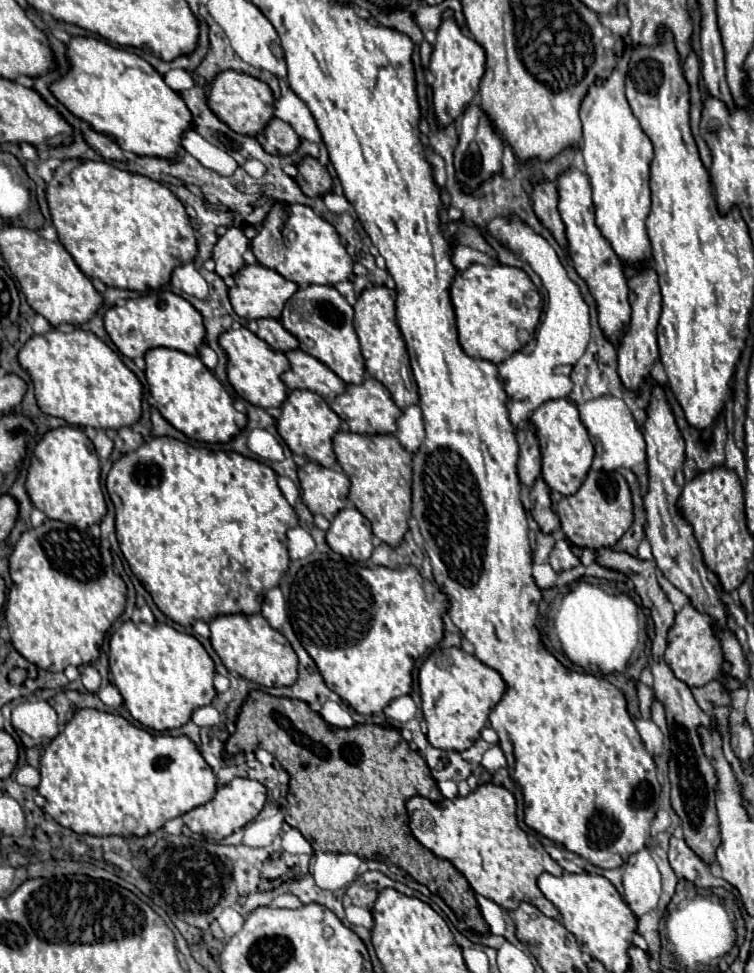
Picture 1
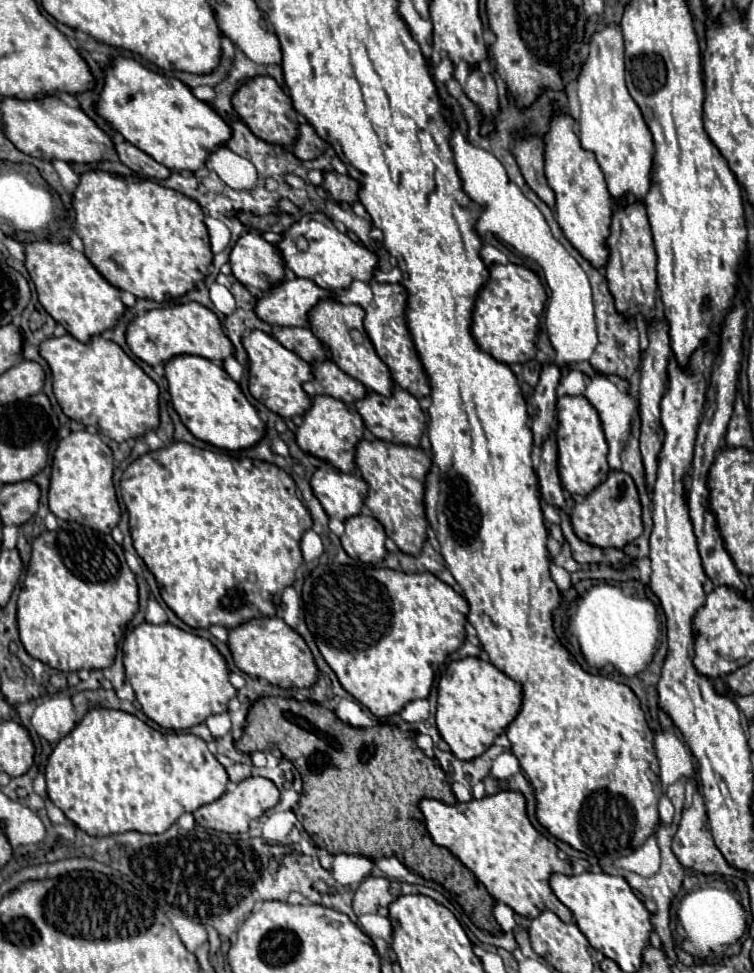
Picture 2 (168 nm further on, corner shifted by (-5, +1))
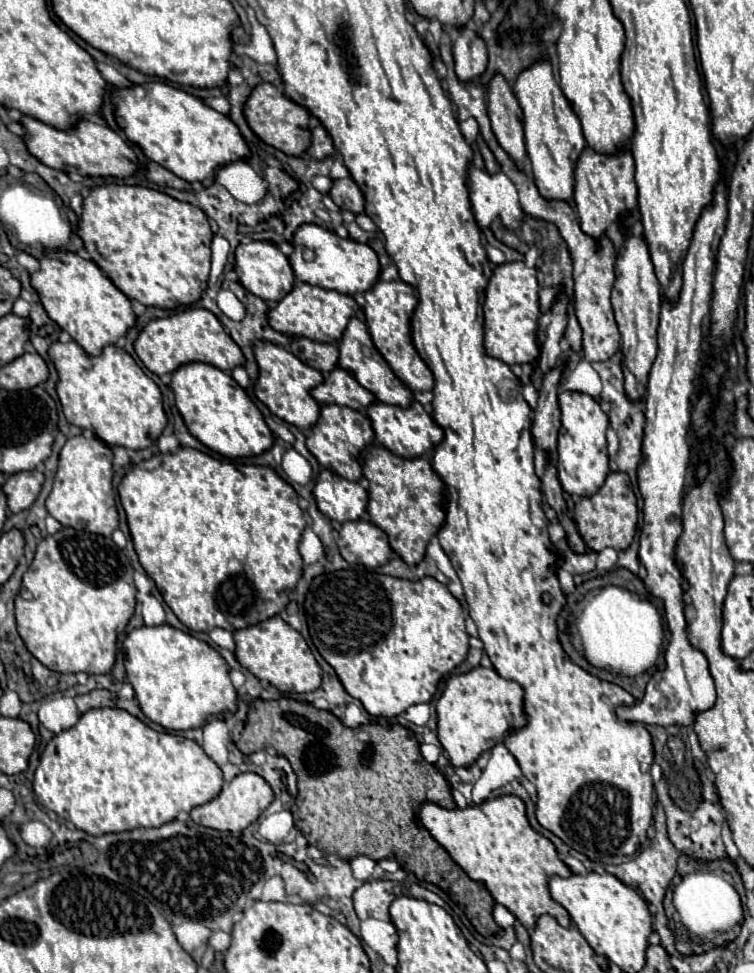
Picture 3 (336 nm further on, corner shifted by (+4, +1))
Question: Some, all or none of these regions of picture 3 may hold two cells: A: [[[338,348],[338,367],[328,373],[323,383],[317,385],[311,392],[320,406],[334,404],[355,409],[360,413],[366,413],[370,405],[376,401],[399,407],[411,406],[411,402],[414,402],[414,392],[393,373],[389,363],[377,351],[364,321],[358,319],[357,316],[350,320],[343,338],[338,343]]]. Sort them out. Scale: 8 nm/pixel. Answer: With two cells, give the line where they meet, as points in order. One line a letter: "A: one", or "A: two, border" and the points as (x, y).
A: two, border (338, 365), (366, 388), (376, 400)

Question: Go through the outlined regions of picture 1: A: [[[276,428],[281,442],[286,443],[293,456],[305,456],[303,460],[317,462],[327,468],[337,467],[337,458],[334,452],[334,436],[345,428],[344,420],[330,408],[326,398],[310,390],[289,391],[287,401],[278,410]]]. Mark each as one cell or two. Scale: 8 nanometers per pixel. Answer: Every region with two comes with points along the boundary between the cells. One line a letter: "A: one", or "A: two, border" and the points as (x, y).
A: one

